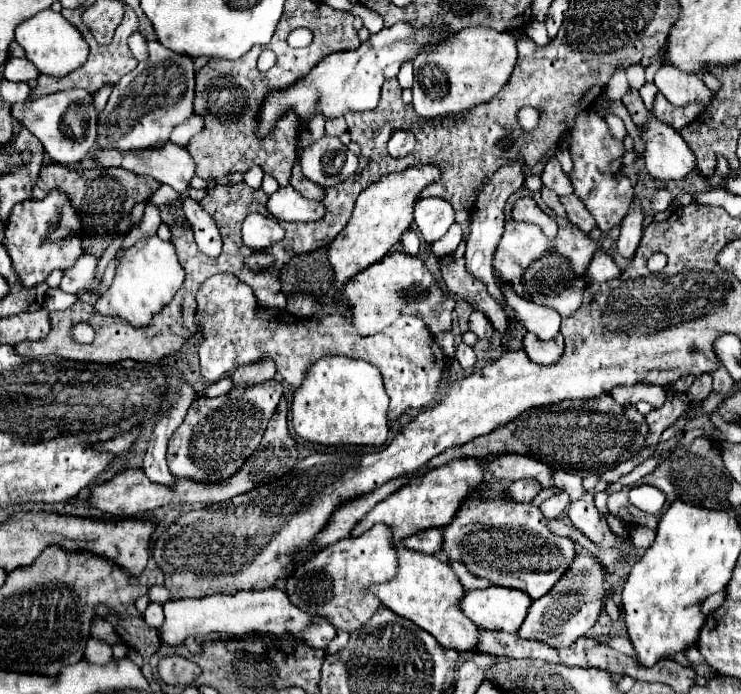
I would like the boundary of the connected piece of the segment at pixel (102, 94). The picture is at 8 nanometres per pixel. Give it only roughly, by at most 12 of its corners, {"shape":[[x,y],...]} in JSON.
{"shape":[[104,85],[94,93],[94,107],[104,109],[112,85]]}

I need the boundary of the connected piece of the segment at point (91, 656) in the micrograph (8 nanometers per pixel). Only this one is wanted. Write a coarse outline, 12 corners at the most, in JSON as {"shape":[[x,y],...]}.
{"shape":[[90,637],[84,659],[94,665],[106,665],[112,649]]}

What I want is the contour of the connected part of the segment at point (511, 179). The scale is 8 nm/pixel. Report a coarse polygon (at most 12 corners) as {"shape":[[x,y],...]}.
{"shape":[[522,165],[498,169],[476,199],[466,269],[516,313],[494,281],[504,205],[524,185]]}

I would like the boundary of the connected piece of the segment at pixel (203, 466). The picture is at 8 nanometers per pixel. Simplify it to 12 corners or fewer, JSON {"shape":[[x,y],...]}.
{"shape":[[270,379],[196,399],[168,441],[174,477],[228,479],[282,395]]}

